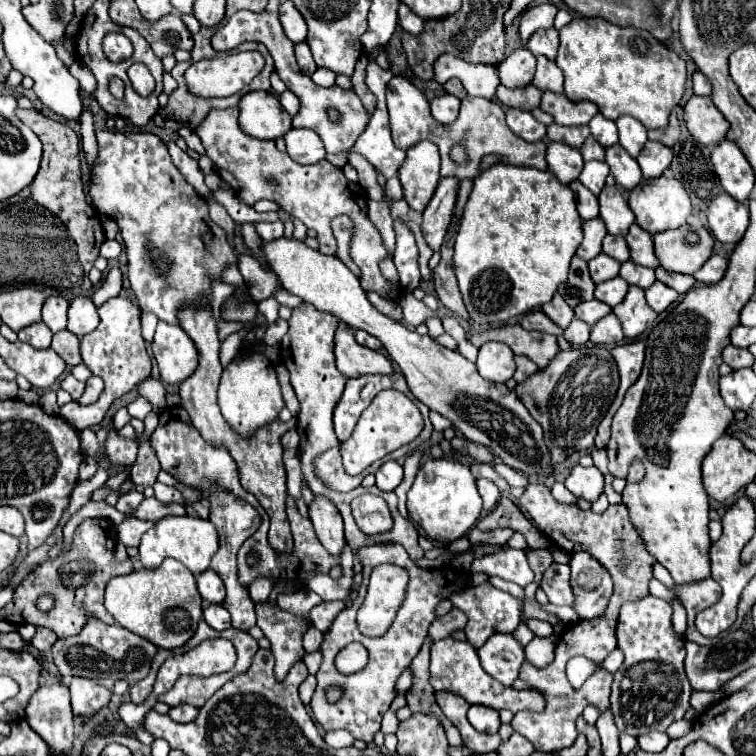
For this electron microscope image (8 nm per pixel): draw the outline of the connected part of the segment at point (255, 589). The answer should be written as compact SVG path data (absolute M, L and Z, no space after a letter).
M259 577L249 586L249 594L255 604L268 599L273 588L270 582L267 578Z

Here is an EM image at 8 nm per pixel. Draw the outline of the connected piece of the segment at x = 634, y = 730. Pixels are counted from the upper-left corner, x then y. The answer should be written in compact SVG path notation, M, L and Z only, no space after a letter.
M645 595L635 601L623 603L617 619L617 647L625 653L623 667L613 675L611 687L611 711L615 711L615 723L621 733L633 737L645 735L649 731L667 731L673 721L681 721L689 709L691 685L685 677L683 659L685 659L685 639L673 631L671 625L671 605L653 595Z

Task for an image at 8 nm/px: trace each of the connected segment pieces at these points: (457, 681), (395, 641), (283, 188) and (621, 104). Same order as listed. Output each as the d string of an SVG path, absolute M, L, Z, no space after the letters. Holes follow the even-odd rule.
M445 637L445 639L435 641L433 647L431 647L431 667L429 667L429 671L431 671L429 683L435 691L457 693L457 695L465 697L471 705L477 703L477 705L485 705L485 707L491 707L491 709L497 709L497 711L509 709L513 713L525 709L540 712L545 707L545 697L543 697L541 691L537 691L537 689L507 689L499 681L491 679L483 671L475 647L467 641L455 641L453 637Z
M385 543L385 545L375 545L375 547L365 547L363 551L359 551L359 559L363 563L363 583L359 587L359 597L353 601L353 607L347 611L341 611L337 615L337 619L333 621L333 625L329 627L329 631L325 633L325 639L321 643L321 653L323 653L323 663L321 669L317 671L317 687L315 693L311 697L311 711L313 717L317 719L317 723L325 729L325 731L335 731L335 729L347 729L355 739L361 739L365 743L371 743L375 733L381 729L381 717L383 713L389 709L391 701L397 697L397 679L399 675L411 665L413 657L419 653L425 637L428 634L431 621L435 619L435 607L437 603L449 595L445 589L445 579L439 581L435 571L431 569L421 569L417 567L407 551L397 545L397 543ZM381 563L393 563L399 565L403 569L407 569L409 573L409 583L407 583L407 591L405 591L405 601L401 605L401 609L395 615L393 625L387 629L385 635L381 637L365 637L359 629L357 629L356 617L359 607L361 607L367 593L367 581L371 571L381 565ZM359 641L367 651L369 651L369 663L357 671L355 675L343 675L339 671L335 671L335 655L347 645ZM327 685L341 685L343 687L343 697L329 705L325 701L325 687Z
M237 107L228 109L211 109L207 117L195 129L199 135L205 153L215 163L215 171L219 177L237 193L241 201L247 205L255 205L259 199L275 201L283 211L291 217L303 221L309 229L317 231L319 251L333 255L335 253L335 237L331 231L331 219L337 215L347 215L353 221L353 239L351 239L351 259L361 269L361 283L365 291L377 291L379 295L393 299L391 283L381 275L379 261L387 255L381 245L379 233L373 223L367 219L367 197L363 189L355 183L349 183L339 167L331 167L329 161L319 161L313 165L299 165L287 153L275 147L275 141L261 141L241 131L237 123ZM275 179L275 185L269 181Z
M575 17L561 31L561 47L555 63L564 75L564 94L573 101L591 101L615 121L621 115L639 119L647 129L667 127L667 117L685 91L685 61L635 27L619 27L595 17Z

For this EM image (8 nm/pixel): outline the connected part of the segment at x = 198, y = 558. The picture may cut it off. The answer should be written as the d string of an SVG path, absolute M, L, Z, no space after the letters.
M185 515L185 517L167 517L157 521L155 527L143 535L139 545L139 557L145 569L159 567L167 557L177 559L197 577L209 567L209 561L217 553L217 549L219 549L219 535L215 525L207 519Z

